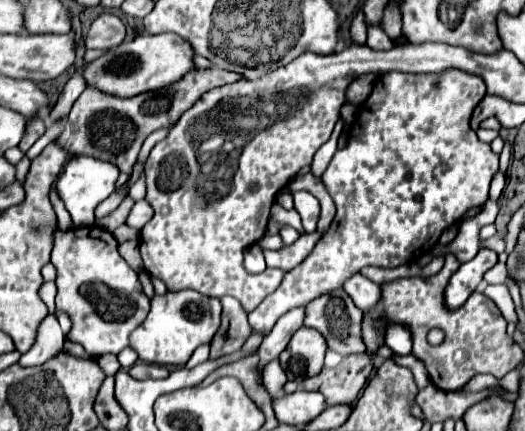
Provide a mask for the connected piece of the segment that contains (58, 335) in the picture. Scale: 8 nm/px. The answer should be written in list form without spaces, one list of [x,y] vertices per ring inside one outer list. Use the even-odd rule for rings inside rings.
[[[48,315],[40,329],[38,329],[38,339],[32,345],[32,349],[28,353],[24,353],[20,357],[20,365],[22,367],[38,367],[42,363],[46,363],[46,359],[54,359],[54,355],[58,355],[58,351],[62,351],[64,347],[64,333],[56,321],[54,315]]]

